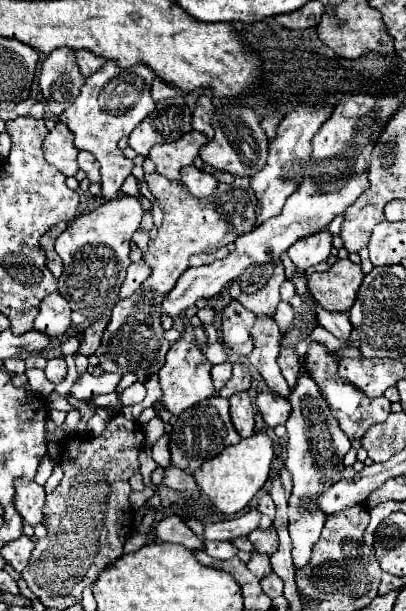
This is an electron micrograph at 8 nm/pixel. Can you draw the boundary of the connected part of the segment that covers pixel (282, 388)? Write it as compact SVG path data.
M257 316L255 326L251 328L251 338L255 344L255 350L247 356L251 366L257 368L273 392L287 398L291 394L291 388L287 386L277 366L277 354L283 344L283 332L279 330L279 324L271 316Z

